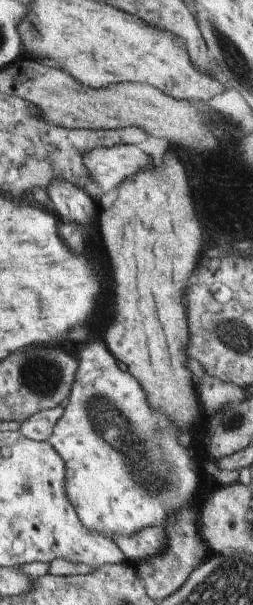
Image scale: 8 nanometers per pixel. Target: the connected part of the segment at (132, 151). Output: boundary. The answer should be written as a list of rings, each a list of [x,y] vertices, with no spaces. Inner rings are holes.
[[[122,144],[122,146],[112,146],[112,148],[94,148],[94,150],[86,152],[84,154],[84,166],[90,172],[90,176],[88,176],[90,182],[86,183],[86,189],[98,206],[99,199],[104,198],[104,194],[118,186],[124,178],[136,176],[140,170],[152,168],[155,165],[152,155],[142,150],[142,148],[137,145]]]

